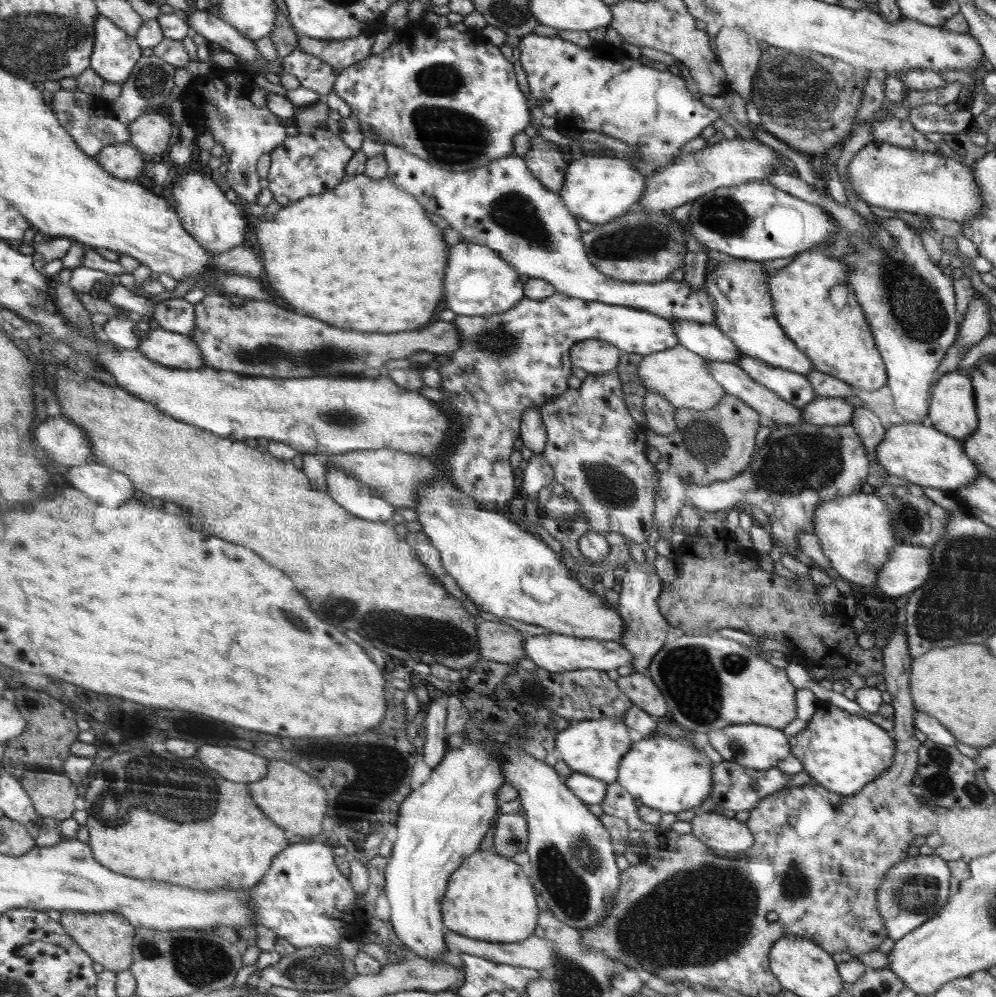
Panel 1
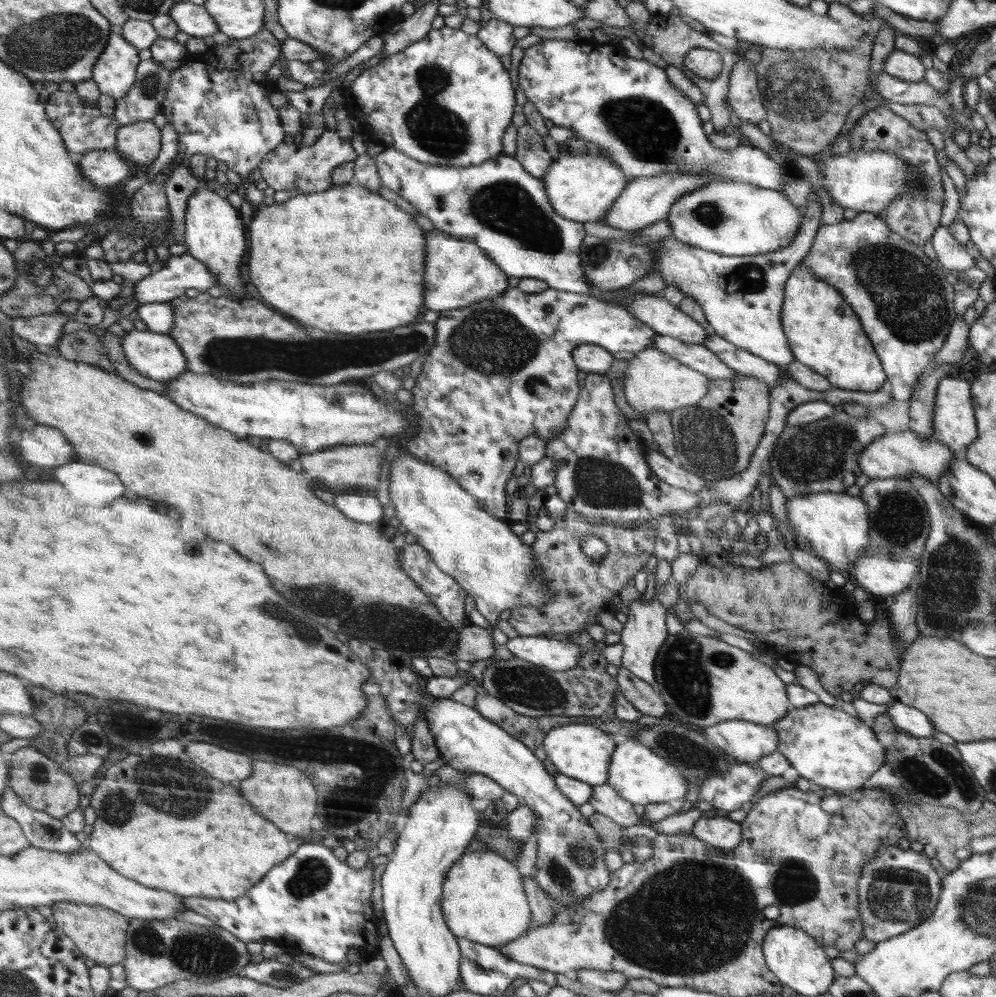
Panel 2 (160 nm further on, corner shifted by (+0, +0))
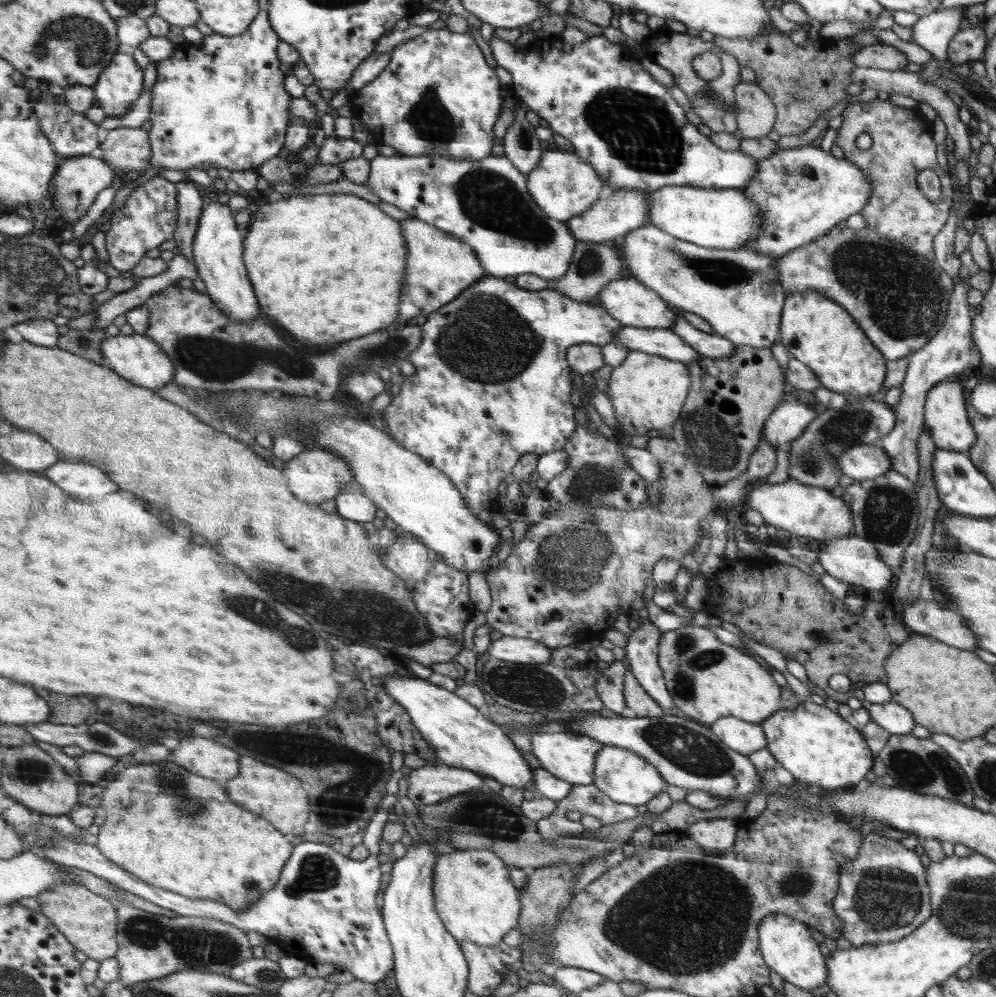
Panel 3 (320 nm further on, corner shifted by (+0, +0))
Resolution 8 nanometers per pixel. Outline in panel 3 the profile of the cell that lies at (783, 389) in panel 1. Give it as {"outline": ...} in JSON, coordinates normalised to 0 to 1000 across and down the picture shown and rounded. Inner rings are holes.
{"outline":[[[687,318],[679,320],[673,330],[707,358],[732,358],[738,352],[738,345],[732,339],[719,333],[713,335],[702,331],[693,326]]]}

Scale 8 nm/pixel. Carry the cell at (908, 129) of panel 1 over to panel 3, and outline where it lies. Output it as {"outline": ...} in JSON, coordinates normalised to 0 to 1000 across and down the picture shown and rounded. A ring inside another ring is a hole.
{"outline":[[[882,97],[849,106],[844,117],[845,126],[840,130],[836,144],[845,149],[849,160],[866,170],[870,181],[874,181],[876,199],[862,213],[870,227],[909,248],[918,249],[932,262],[938,263],[938,238],[950,225],[956,201],[956,185],[954,177],[948,175],[940,162],[940,142],[936,138],[934,122],[930,122],[922,108],[911,109]],[[867,132],[876,138],[876,146],[870,150],[859,145],[859,138]],[[930,169],[938,171],[943,177],[946,189],[944,202],[934,203],[922,189],[922,173]]]}

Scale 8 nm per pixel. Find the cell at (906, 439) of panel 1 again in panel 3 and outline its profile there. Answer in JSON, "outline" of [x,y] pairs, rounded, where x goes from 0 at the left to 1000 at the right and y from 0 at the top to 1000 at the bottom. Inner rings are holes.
{"outline":[[[866,445],[850,449],[841,457],[841,468],[858,482],[880,479],[896,471],[896,459],[888,454],[886,446]]]}

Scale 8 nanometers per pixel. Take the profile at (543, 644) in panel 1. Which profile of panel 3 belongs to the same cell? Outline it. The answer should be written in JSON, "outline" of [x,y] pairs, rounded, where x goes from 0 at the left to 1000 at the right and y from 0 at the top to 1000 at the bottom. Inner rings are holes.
{"outline":[[[504,638],[492,645],[490,658],[512,664],[545,665],[553,662],[554,650],[548,646],[516,638]]]}

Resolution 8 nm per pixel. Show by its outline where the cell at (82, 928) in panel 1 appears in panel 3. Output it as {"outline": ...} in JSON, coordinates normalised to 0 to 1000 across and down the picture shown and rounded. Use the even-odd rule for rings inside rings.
{"outline":[[[62,889],[46,893],[38,900],[42,916],[50,921],[80,954],[82,960],[100,965],[116,961],[120,955],[118,908],[84,889]]]}

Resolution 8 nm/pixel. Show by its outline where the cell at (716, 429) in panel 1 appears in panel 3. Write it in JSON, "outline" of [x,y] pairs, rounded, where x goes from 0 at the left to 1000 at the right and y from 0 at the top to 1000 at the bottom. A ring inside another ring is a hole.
{"outline":[[[738,346],[738,352],[732,358],[716,360],[705,357],[689,366],[694,374],[694,395],[682,420],[674,427],[675,437],[680,445],[687,447],[690,456],[702,470],[703,477],[717,488],[750,473],[755,453],[758,453],[763,445],[765,427],[770,425],[770,421],[787,400],[789,377],[773,350],[751,346]]]}

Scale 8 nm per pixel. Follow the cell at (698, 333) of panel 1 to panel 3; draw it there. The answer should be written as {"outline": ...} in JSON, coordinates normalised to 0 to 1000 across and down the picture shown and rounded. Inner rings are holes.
{"outline":[[[635,277],[622,278],[610,284],[602,293],[600,299],[602,299],[601,306],[607,309],[612,317],[621,321],[626,327],[643,329],[669,328],[673,330],[676,329],[676,325],[682,319],[662,294],[651,289],[650,286],[645,285]]]}

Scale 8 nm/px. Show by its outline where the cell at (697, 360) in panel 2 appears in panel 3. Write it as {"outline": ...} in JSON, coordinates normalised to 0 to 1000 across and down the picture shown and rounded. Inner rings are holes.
{"outline":[[[626,327],[617,335],[616,343],[630,347],[633,352],[645,352],[671,360],[685,362],[687,366],[705,358],[690,343],[669,328]]]}

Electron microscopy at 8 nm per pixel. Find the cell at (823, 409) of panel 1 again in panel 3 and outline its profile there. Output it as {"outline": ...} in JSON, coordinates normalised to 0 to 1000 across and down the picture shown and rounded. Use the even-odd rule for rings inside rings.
{"outline":[[[803,403],[783,405],[770,421],[767,429],[767,442],[777,449],[786,448],[807,434],[815,421],[820,419],[818,409]]]}

